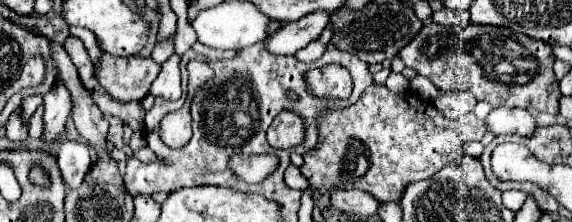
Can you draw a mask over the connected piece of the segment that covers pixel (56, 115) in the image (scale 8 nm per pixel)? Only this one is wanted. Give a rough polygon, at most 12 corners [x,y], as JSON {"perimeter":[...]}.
{"perimeter":[[70,91],[44,95],[44,139],[56,141],[70,115]]}

